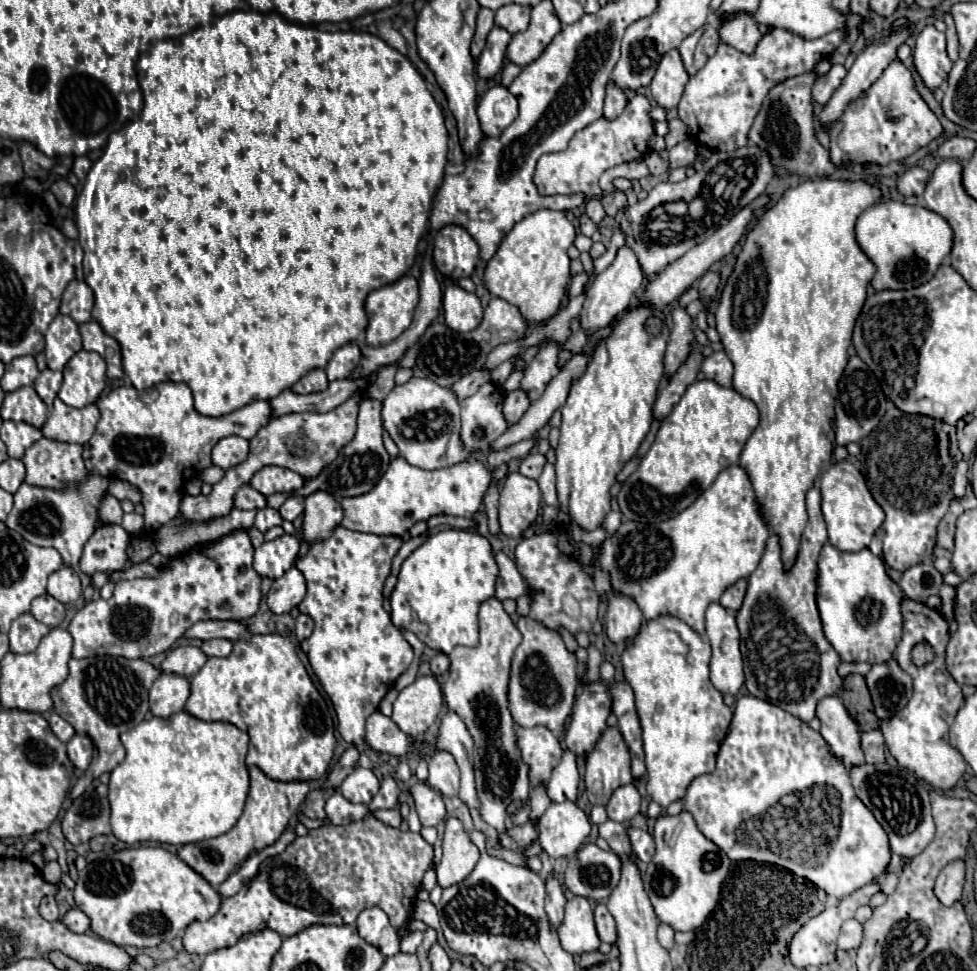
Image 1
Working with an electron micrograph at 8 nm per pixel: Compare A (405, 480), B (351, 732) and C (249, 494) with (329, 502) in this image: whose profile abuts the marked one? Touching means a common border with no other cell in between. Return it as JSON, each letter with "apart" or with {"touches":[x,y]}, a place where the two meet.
{"A":{"touches":[342,511]},"B":{"touches":[328,537]},"C":"apart"}

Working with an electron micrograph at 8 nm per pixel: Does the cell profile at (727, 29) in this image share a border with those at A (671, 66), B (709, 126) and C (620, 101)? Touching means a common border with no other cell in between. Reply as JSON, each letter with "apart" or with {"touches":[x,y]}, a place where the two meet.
{"A":"apart","B":{"touches":[741,50]},"C":"apart"}

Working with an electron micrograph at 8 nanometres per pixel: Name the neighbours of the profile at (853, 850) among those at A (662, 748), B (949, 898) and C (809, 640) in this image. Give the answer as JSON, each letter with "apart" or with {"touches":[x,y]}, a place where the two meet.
{"A":{"touches":[715,756]},"B":"apart","C":{"touches":[780,708]}}

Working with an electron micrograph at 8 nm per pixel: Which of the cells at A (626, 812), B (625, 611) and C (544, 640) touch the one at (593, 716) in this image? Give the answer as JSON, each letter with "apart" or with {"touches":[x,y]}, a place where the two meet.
{"A":"apart","B":"apart","C":{"touches":[569,717]}}

